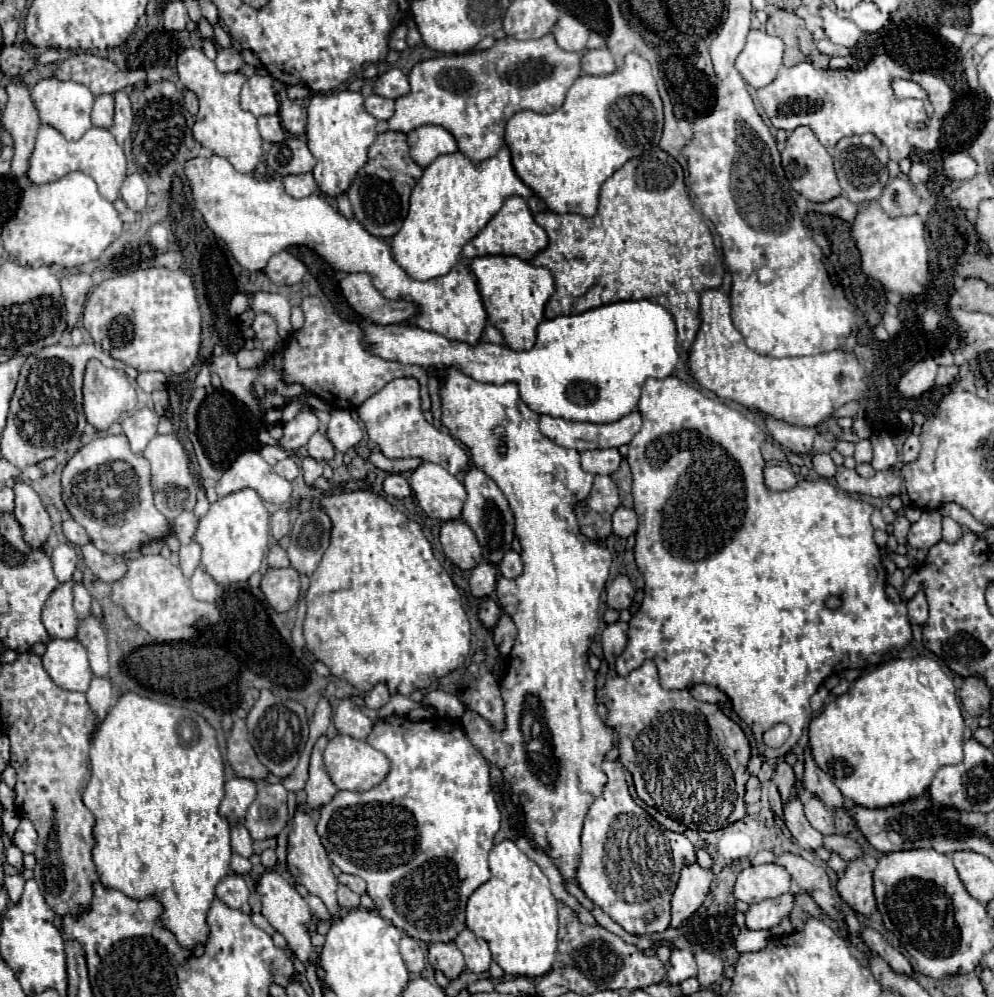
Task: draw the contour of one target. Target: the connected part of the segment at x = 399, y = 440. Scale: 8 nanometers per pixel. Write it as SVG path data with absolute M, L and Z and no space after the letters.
M411 376L393 378L391 382L387 382L381 392L371 396L357 408L357 414L363 420L369 438L381 448L387 458L419 458L423 462L443 466L453 476L469 468L467 450L451 434L437 430L425 420L421 410L419 382Z

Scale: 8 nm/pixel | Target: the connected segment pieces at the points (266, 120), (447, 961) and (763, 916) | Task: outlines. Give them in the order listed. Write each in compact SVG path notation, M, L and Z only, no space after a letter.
M277 114L259 116L259 118L257 118L257 126L259 126L261 138L263 138L265 142L281 142L281 140L285 138L283 128L281 128L281 120L279 120Z
M431 944L429 946L429 964L433 970L443 972L449 980L455 980L465 970L463 954L455 944Z
M781 894L777 898L769 898L757 904L751 904L749 912L745 914L747 918L747 928L749 930L771 930L777 926L783 918L787 918L793 910L793 894Z

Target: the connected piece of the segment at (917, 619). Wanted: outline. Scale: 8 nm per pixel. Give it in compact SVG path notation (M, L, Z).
M923 588L907 602L907 616L911 624L923 626L927 622L927 600Z

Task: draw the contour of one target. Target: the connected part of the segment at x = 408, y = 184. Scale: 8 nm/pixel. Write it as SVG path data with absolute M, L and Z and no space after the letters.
M403 132L379 134L375 144L369 148L369 162L361 168L351 188L347 190L355 220L377 238L393 238L407 218L409 196L421 174L423 168L411 160L407 136Z

